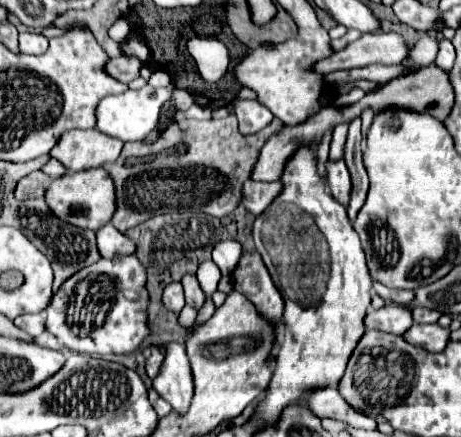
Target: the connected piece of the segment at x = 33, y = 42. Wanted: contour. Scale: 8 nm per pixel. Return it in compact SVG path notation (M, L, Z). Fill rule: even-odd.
M35 32L19 34L19 50L23 54L43 54L47 50L47 38Z

